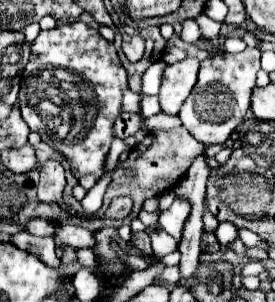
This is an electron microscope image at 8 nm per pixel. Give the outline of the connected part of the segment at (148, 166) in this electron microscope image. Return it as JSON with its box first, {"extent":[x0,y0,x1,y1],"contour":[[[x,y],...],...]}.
{"extent":[103,127,203,217],"contour":[[[177,127],[177,129],[171,129],[171,131],[149,133],[145,137],[145,141],[137,145],[137,149],[129,151],[125,165],[121,165],[113,171],[113,181],[111,181],[111,185],[105,193],[103,211],[107,209],[111,199],[131,197],[133,205],[135,205],[133,207],[133,217],[135,217],[145,199],[161,195],[167,189],[173,189],[199,153],[203,153],[203,143],[195,141],[195,137],[191,137],[191,133],[187,133],[187,129],[183,129],[183,127]]]}

